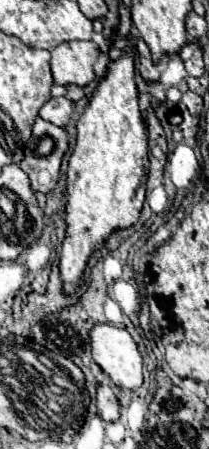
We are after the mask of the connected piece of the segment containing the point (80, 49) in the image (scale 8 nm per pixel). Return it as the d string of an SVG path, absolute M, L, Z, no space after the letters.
M64 42L58 44L50 54L54 84L76 84L84 88L96 78L94 64L98 60L100 50L94 42Z

